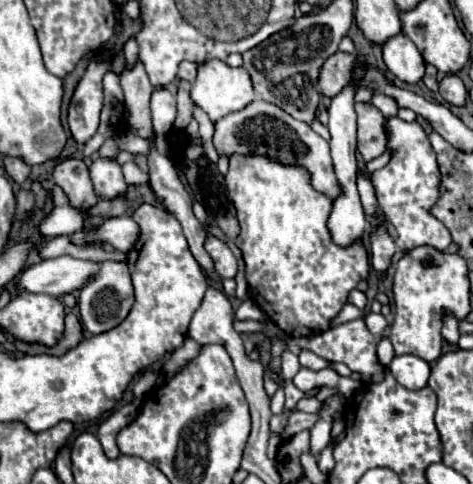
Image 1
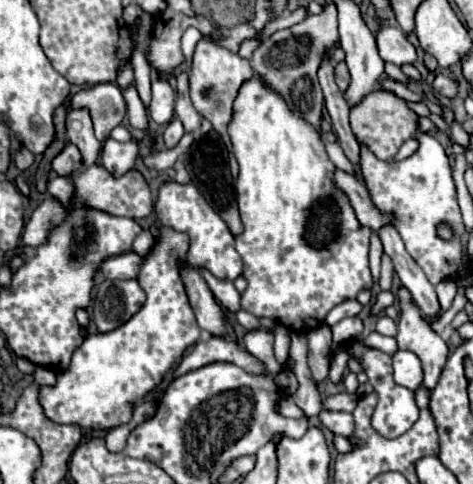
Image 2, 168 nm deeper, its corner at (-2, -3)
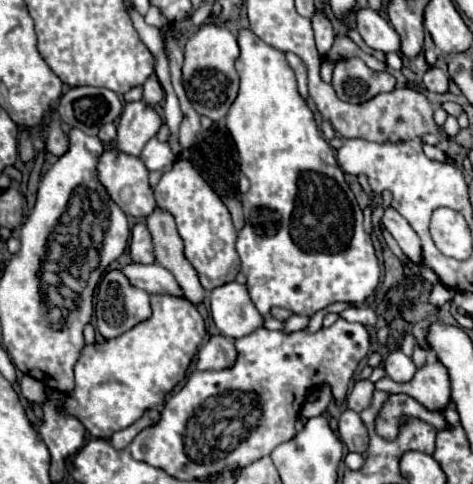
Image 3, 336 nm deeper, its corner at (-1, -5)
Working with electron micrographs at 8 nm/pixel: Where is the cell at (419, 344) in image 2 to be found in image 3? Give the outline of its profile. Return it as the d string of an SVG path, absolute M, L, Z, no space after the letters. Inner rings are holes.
M435 361L425 365L415 373L415 377L407 383L396 383L385 377L375 384L375 390L390 393L405 393L421 403L429 411L445 411L449 407L449 375L445 367Z

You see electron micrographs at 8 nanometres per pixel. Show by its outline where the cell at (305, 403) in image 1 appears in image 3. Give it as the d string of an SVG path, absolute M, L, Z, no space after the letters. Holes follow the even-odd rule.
M363 379L363 381L357 381L353 391L347 395L347 401L345 405L357 413L361 413L363 409L367 409L371 405L371 399L373 399L373 391L375 391L375 385L369 381L369 379Z

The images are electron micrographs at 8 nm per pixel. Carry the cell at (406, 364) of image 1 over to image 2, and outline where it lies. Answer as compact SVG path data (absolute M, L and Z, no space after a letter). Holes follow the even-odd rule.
M398 351L394 357L394 381L410 391L418 389L424 379L422 363L412 351Z

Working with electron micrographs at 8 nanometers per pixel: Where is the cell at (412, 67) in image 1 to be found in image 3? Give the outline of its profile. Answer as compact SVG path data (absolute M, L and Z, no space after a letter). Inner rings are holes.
M363 7L355 11L355 27L363 41L377 51L389 53L389 51L399 51L399 35L397 31L373 9Z

